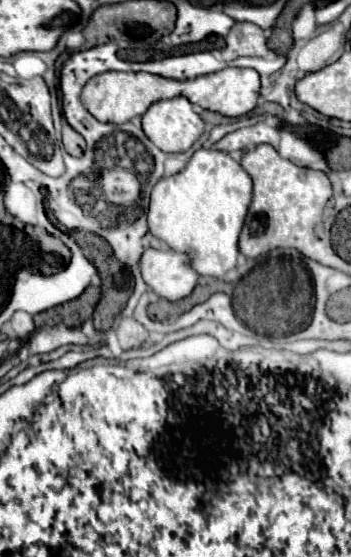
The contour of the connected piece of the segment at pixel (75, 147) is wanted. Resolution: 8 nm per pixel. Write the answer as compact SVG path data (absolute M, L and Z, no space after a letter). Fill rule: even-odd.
M63 123L63 147L73 157L81 157L85 153L85 139L67 123Z

